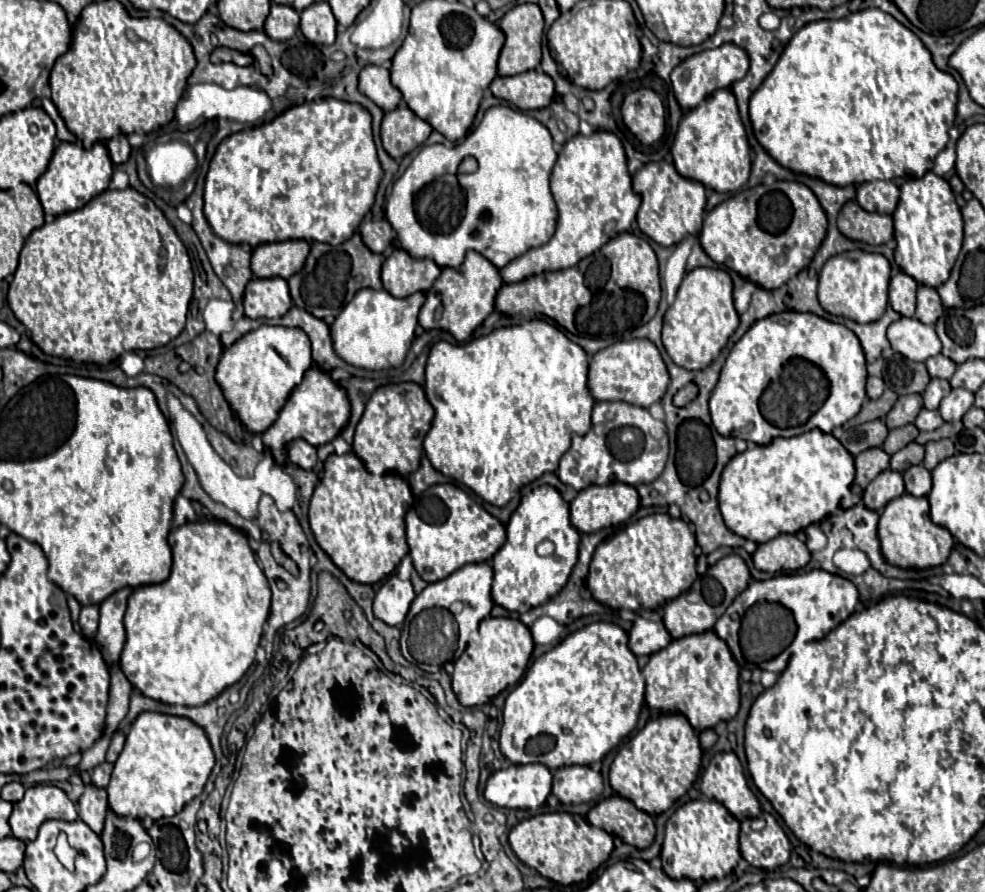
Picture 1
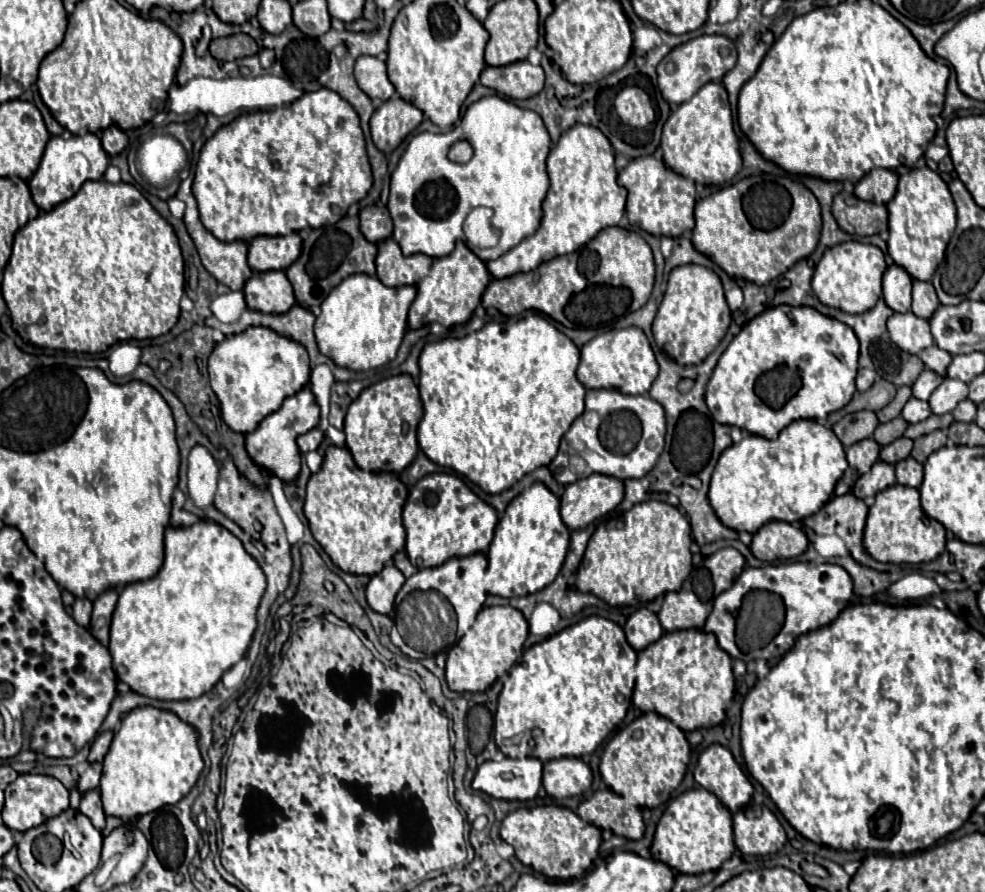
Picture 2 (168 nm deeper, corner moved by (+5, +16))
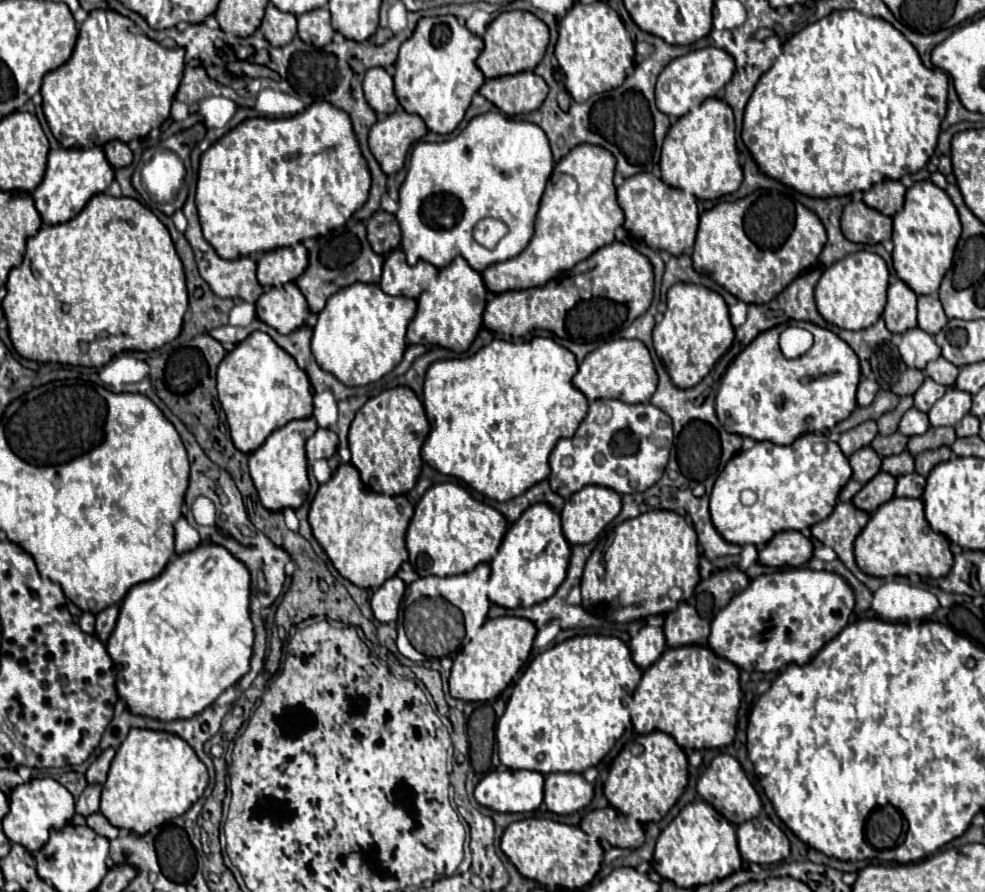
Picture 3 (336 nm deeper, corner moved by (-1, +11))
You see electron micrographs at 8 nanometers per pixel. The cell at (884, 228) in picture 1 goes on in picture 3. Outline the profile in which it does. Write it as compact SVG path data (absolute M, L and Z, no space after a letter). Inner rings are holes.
M851 201L843 209L841 231L853 243L875 245L891 239L891 217L867 207L863 201Z

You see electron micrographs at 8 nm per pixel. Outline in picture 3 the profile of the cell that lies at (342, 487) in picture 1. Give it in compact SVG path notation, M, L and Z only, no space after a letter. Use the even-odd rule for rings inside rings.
M345 463L339 465L339 469L333 473L333 477L327 483L319 485L319 491L309 511L309 523L313 529L313 537L325 549L333 567L353 585L363 587L363 589L381 587L387 579L391 579L399 571L401 563L407 561L405 529L409 527L411 517L413 517L413 505L403 495L389 497L389 495L373 493L367 485L361 483L357 469Z

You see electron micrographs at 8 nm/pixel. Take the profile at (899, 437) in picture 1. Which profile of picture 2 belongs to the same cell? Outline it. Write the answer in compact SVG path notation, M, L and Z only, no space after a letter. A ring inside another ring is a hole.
M897 416L895 420L891 420L891 422L887 422L887 424L879 424L877 430L875 430L875 434L873 434L873 438L875 438L875 442L881 444L881 446L891 444L893 440L897 440L897 438L903 436L903 432L905 432L907 426L909 426L907 420L903 420L903 416Z

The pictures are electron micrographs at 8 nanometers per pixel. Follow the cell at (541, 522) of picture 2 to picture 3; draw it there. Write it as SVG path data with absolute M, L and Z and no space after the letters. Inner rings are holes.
M545 503L531 505L519 521L515 521L501 547L491 563L491 577L489 577L489 601L515 609L515 607L531 607L549 599L557 587L563 583L567 575L571 545L563 537L561 519L559 515Z

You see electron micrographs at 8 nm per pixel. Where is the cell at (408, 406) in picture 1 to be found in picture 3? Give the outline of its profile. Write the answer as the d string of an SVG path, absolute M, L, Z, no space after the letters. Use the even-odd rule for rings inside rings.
M393 387L369 399L355 415L349 427L351 465L359 471L361 481L375 493L405 495L409 493L423 467L421 447L429 435L429 421L423 403L409 387Z

